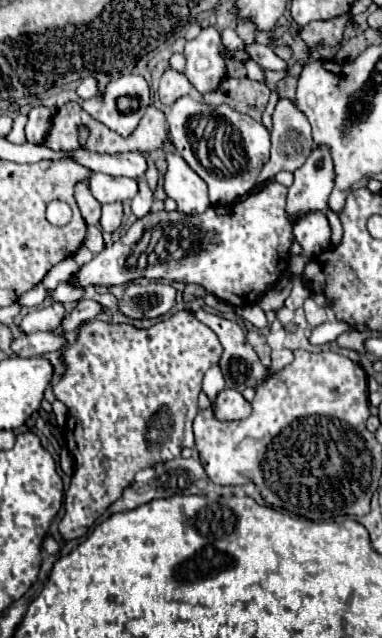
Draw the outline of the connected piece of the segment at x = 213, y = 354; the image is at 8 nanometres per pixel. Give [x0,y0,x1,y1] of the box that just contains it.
[53,310,221,542]

